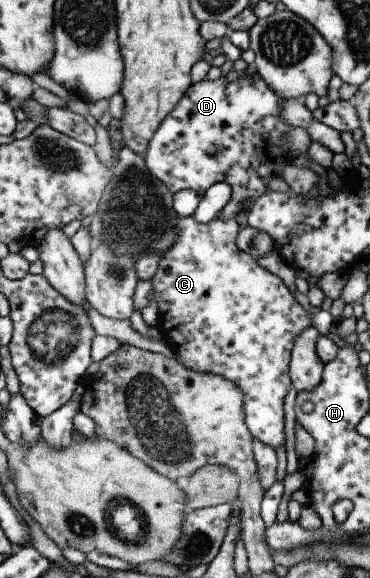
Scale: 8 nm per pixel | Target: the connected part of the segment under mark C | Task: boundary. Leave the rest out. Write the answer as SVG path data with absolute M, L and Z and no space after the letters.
M179 216L177 221L177 239L175 243L169 247L169 251L163 255L159 260L155 277L153 277L152 292L154 299L158 305L158 320L156 322L156 329L159 329L161 337L163 337L163 343L167 347L171 347L177 355L177 360L180 365L185 365L187 369L191 371L197 371L199 373L215 373L215 375L221 375L225 377L227 381L233 381L237 383L237 389L243 393L245 401L243 401L243 413L245 413L245 425L249 429L253 438L259 439L261 443L273 447L275 451L281 447L285 448L286 435L285 435L285 413L284 413L284 399L288 391L292 387L291 377L289 375L289 363L291 363L291 351L295 347L295 341L297 337L311 327L312 314L308 313L302 306L295 300L294 295L290 289L287 288L285 283L277 276L271 273L266 268L260 266L249 253L245 253L237 247L235 239L241 231L241 226L237 224L233 219L211 219L209 223L197 223L193 216Z

